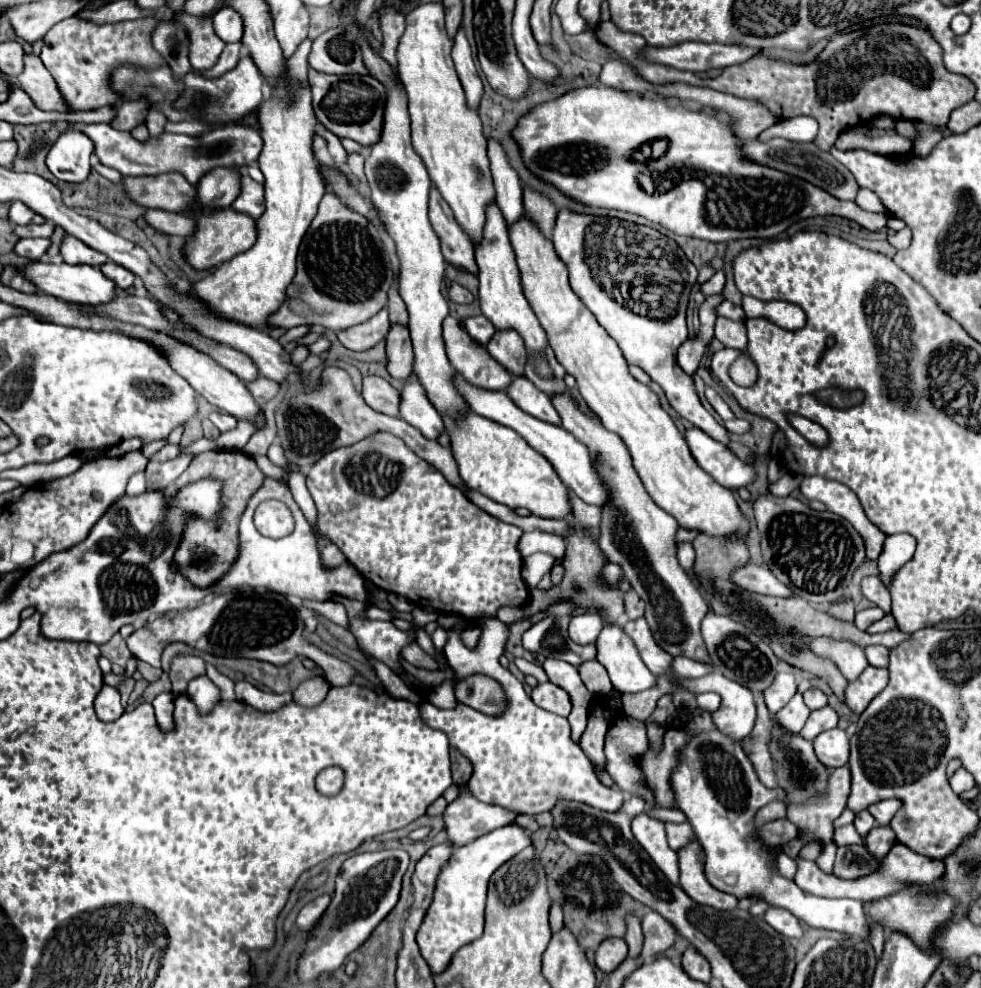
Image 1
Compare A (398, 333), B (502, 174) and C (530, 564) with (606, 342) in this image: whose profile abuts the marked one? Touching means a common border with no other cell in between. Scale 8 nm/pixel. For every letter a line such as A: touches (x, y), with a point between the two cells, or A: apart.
A: apart
B: touches (516, 223)
C: apart

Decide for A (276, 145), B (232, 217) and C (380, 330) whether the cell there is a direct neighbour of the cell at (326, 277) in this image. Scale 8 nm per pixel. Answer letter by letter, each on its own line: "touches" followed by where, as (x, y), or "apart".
A: touches (295, 259)
B: apart
C: touches (361, 322)

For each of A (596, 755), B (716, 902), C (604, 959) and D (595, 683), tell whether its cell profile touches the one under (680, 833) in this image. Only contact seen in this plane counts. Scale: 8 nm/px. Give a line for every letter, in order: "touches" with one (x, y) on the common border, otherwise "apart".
A: apart
B: touches (687, 844)
C: apart
D: apart

